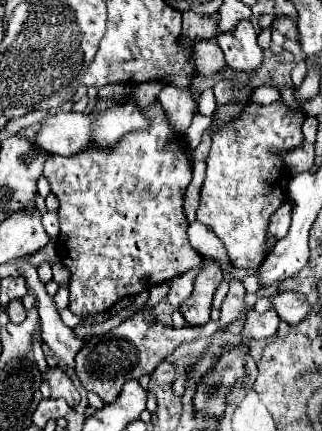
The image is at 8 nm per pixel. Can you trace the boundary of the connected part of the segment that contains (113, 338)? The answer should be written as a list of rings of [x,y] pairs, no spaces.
[[[233,281],[229,295],[223,301],[220,313],[220,319],[217,321],[209,321],[201,327],[181,327],[181,329],[169,329],[159,325],[153,317],[151,317],[151,307],[155,307],[161,299],[167,297],[169,293],[169,285],[161,283],[157,287],[153,287],[149,291],[149,301],[147,305],[137,311],[133,317],[125,319],[119,327],[115,327],[113,331],[105,333],[105,335],[95,335],[91,341],[85,343],[85,347],[77,353],[75,357],[75,371],[77,377],[81,381],[81,385],[87,391],[97,393],[105,403],[113,403],[121,391],[121,387],[125,385],[125,381],[129,379],[139,379],[143,375],[151,375],[153,369],[175,351],[177,345],[181,345],[183,341],[193,341],[197,337],[211,337],[215,331],[225,327],[227,324],[235,321],[238,316],[249,310],[255,310],[259,313],[273,308],[271,301],[268,298],[260,299],[252,308],[248,308],[243,301],[245,297],[245,287],[241,281]]]

